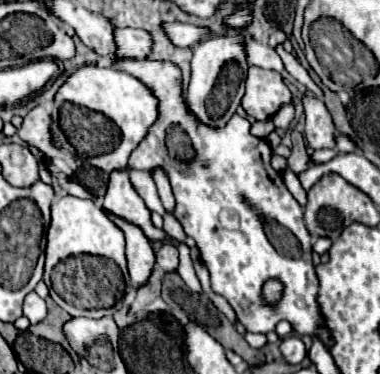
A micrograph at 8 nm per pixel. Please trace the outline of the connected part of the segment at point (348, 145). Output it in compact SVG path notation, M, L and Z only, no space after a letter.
M337 131L335 143L337 143L337 149L339 149L341 153L355 153L355 151L359 151L357 143L353 141L353 137L349 137L349 135L345 135L345 133L339 133L339 131Z

